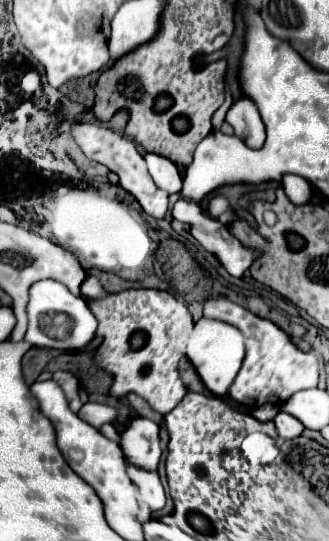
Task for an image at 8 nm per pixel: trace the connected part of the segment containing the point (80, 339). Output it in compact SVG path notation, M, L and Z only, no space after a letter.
M39 281L29 291L29 329L25 333L25 341L31 345L45 345L55 347L61 351L79 351L85 349L97 331L97 319L93 317L87 301L83 297L75 297L63 283L57 281Z

